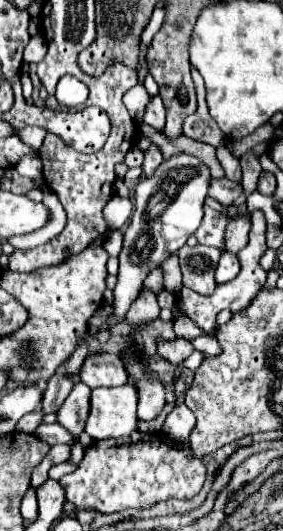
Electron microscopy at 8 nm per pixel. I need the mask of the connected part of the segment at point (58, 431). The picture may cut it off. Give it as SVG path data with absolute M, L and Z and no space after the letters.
M59 423L41 424L35 431L40 439L46 441L50 446L55 444L68 444L73 442L72 435Z

